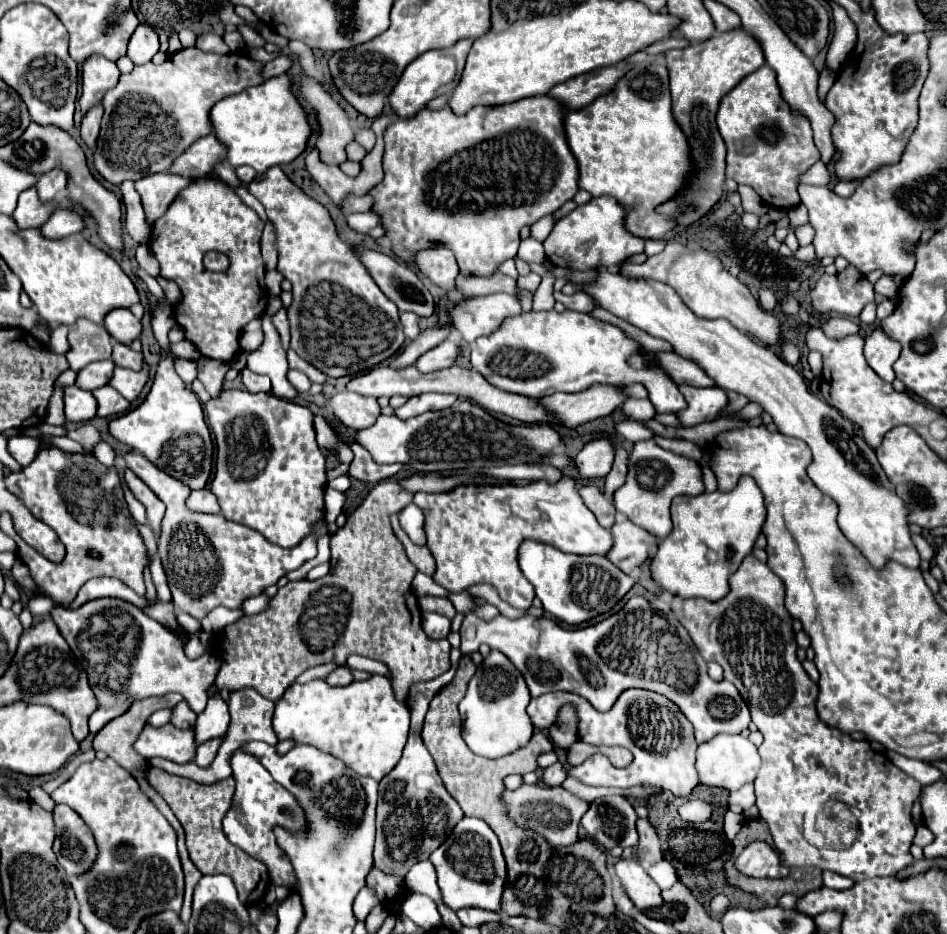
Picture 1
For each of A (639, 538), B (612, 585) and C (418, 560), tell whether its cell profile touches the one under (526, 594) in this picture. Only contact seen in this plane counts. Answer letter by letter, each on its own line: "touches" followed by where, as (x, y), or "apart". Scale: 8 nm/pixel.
A: touches (612, 541)
B: touches (554, 547)
C: touches (433, 558)

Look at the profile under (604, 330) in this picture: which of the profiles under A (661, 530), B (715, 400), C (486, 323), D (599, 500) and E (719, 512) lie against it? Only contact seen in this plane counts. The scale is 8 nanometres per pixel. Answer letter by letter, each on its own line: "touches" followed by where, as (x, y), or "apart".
A: apart
B: touches (684, 399)
C: touches (497, 329)
D: apart
E: apart

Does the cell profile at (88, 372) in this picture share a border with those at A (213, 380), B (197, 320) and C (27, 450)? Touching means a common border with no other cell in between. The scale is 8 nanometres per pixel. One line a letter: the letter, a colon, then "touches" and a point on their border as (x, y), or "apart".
A: apart
B: apart
C: apart

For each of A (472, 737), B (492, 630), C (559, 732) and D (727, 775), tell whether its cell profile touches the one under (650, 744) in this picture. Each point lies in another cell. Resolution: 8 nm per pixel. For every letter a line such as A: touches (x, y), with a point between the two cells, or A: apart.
A: touches (528, 713)
B: touches (618, 698)
C: touches (575, 719)
D: touches (695, 765)

